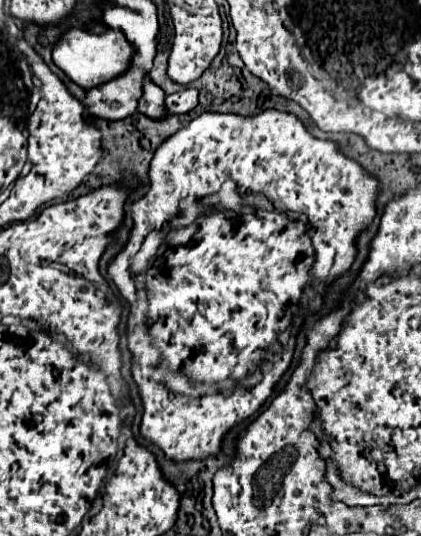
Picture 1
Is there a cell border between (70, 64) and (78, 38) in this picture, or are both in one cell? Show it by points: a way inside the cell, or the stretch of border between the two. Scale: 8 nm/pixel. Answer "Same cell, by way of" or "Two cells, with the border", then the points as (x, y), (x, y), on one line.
Same cell, by way of (78, 51)

